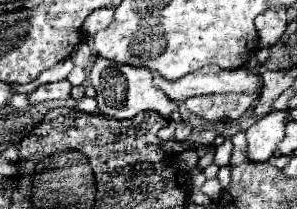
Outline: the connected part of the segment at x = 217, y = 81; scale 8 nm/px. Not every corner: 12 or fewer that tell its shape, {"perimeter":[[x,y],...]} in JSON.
{"perimeter":[[208,65],[176,81],[154,71],[154,85],[176,103],[206,93],[260,93],[244,67]]}

